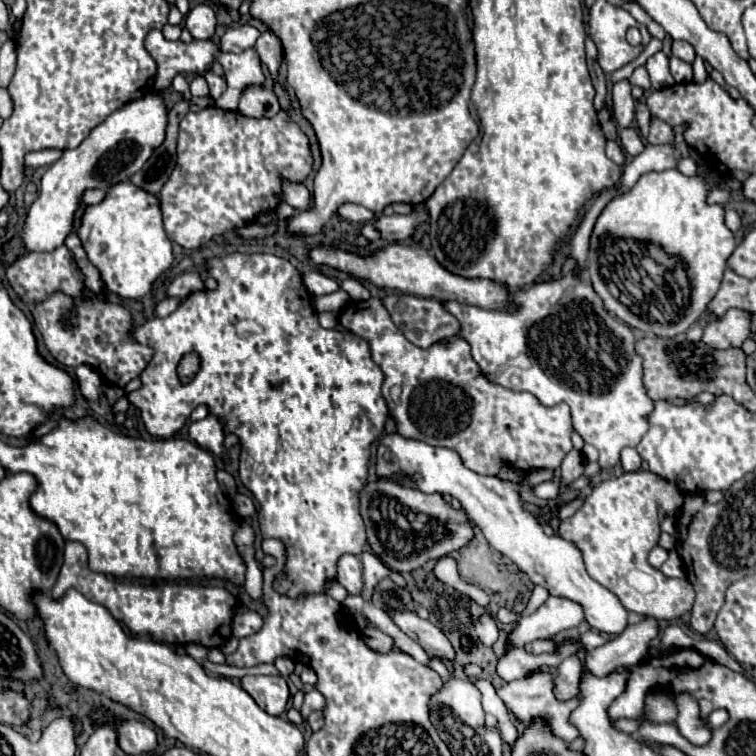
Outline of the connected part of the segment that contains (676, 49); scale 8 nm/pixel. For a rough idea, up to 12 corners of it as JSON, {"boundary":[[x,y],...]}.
{"boundary":[[685,40],[673,42],[673,56],[693,62],[695,50]]}

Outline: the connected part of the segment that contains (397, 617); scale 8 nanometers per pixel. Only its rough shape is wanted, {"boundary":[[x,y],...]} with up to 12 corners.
{"boundary":[[387,610],[431,658],[455,662],[445,634],[415,612]]}

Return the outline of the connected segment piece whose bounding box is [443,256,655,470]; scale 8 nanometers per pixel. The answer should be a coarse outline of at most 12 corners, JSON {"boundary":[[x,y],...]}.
{"boundary":[[571,256],[507,310],[443,306],[497,384],[569,404],[601,470],[655,402]]}

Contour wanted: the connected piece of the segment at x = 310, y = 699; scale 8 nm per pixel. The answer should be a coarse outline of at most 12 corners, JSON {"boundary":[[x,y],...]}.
{"boundary":[[316,688],[305,694],[301,716],[323,710],[325,698]]}

